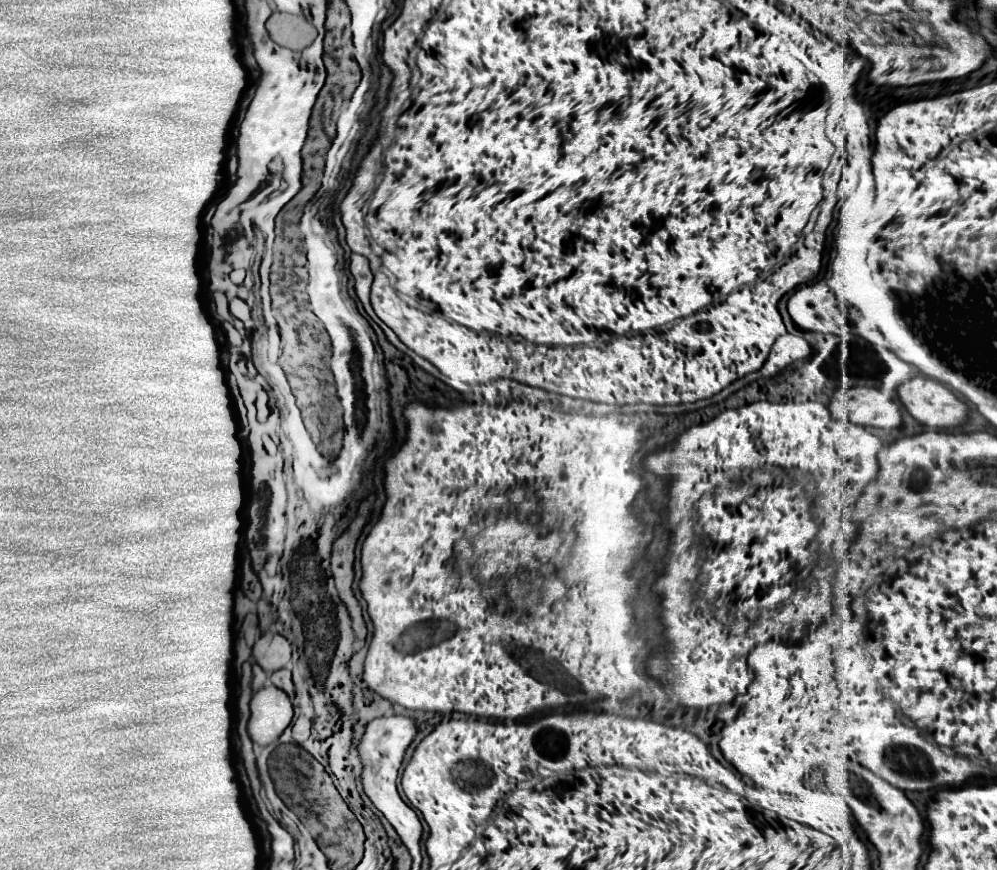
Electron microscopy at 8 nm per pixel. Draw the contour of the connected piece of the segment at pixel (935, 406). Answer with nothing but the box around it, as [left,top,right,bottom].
[898,377,970,431]

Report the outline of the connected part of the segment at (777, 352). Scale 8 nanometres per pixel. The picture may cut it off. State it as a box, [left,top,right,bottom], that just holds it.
[758,335,812,377]

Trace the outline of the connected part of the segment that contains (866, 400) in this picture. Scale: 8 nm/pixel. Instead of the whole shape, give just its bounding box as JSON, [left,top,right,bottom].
[848,387,902,429]

